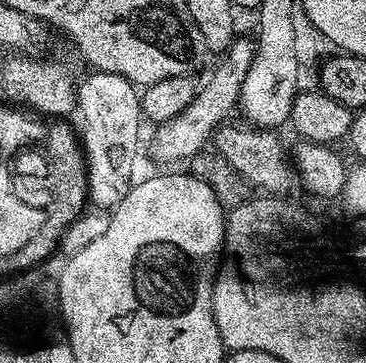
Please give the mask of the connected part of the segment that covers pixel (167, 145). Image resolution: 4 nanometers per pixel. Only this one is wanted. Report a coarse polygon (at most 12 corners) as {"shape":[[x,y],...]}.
{"shape":[[234,37],[187,108],[156,127],[161,158],[194,158],[210,145],[255,60]]}

